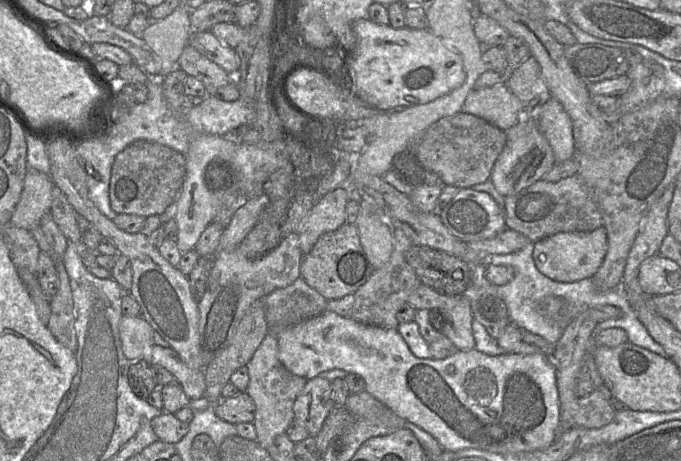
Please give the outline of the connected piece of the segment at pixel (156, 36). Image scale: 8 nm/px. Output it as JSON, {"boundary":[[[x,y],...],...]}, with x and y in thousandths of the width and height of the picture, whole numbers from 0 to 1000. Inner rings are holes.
{"boundary":[[[270,9],[245,37],[223,46],[210,67],[207,82],[238,132],[233,171],[260,145],[279,76],[279,22]]]}

